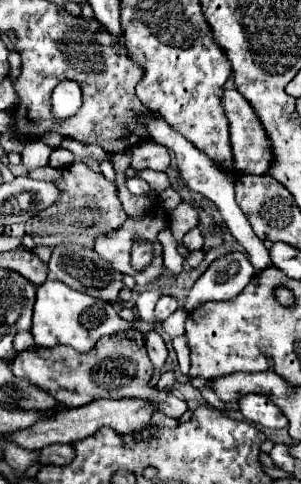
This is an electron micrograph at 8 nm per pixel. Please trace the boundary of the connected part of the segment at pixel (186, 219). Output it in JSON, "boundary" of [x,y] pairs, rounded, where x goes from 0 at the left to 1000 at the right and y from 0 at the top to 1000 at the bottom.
{"boundary":[[[605,417],[571,442],[565,442],[565,475],[571,475],[571,483],[578,483],[578,492],[585,492],[585,500],[591,500],[591,521],[611,529],[611,533],[625,533],[625,512],[605,504],[605,492],[611,492],[611,483],[625,479],[625,475],[638,475],[645,467],[658,467],[658,442],[651,442],[651,434],[631,426],[631,421],[618,421],[618,417]]]}

